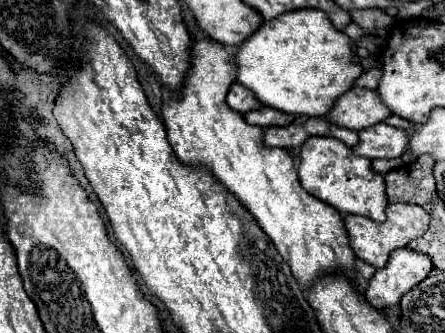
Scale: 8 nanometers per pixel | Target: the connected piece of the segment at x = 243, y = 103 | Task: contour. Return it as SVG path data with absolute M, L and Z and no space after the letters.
M235 82L235 84L231 86L231 90L229 90L229 94L227 94L227 104L229 104L231 110L241 112L241 114L251 112L251 110L255 110L255 108L261 108L261 102L251 94L251 90L243 88L239 82Z

